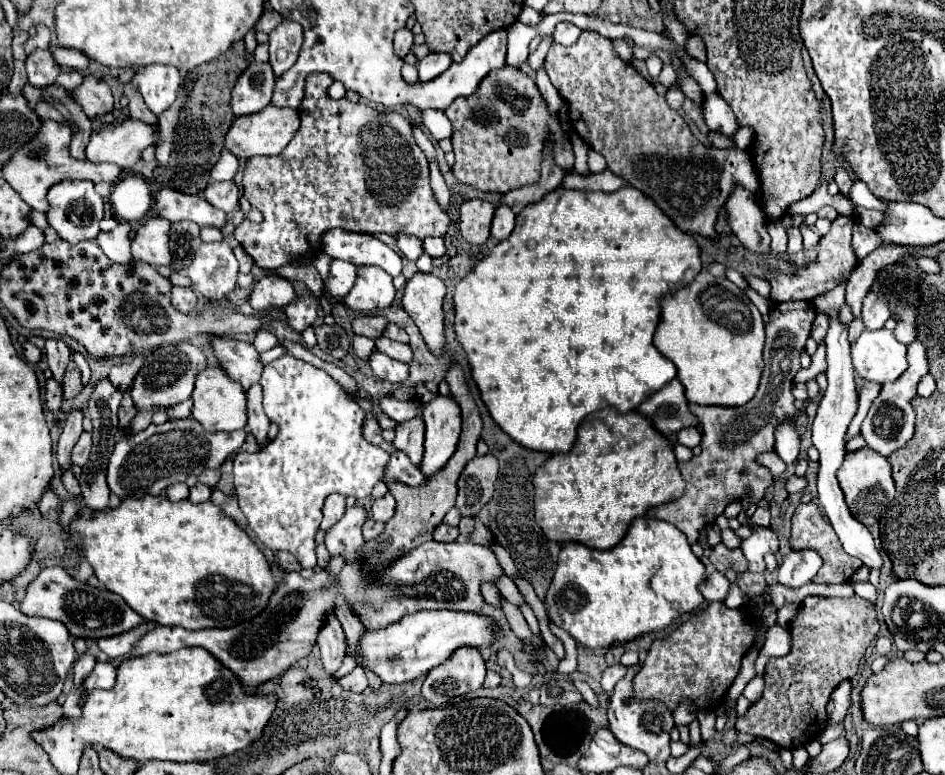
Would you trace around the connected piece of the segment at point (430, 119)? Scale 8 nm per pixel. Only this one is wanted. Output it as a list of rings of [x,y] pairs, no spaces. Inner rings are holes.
[[[423,110],[423,124],[437,142],[451,136],[451,122],[441,110]]]

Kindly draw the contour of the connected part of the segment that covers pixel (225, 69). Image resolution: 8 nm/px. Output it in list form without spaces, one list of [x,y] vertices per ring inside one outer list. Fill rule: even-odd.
[[[237,40],[223,56],[189,72],[189,76],[193,78],[193,90],[185,108],[181,110],[179,124],[175,128],[175,144],[171,158],[167,166],[157,168],[153,174],[161,186],[169,186],[183,194],[203,196],[203,190],[209,184],[209,172],[219,160],[225,144],[225,134],[229,132],[229,126],[235,120],[229,108],[231,88],[251,60],[253,56],[245,52],[243,40]]]

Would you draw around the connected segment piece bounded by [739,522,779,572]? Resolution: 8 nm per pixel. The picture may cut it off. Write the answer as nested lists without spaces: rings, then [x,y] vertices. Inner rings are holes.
[[[749,524],[751,528],[751,536],[741,540],[741,552],[747,558],[747,572],[765,572],[765,562],[763,556],[765,552],[777,552],[779,550],[779,542],[777,542],[777,534],[771,528],[759,526],[759,524]]]

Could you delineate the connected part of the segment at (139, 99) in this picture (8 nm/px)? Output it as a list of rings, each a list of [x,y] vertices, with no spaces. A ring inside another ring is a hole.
[[[131,82],[125,84],[125,96],[129,98],[129,114],[135,120],[141,120],[145,124],[157,124],[157,116],[153,112],[149,112],[149,108],[143,102],[143,96],[137,92],[137,88],[133,88]]]

